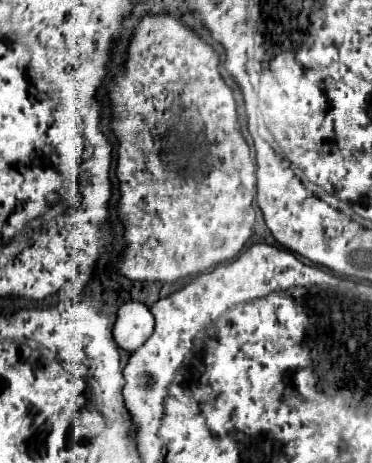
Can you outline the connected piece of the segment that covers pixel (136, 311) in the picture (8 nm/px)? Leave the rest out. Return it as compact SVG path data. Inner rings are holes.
M130 301L118 309L118 319L114 325L114 339L126 351L136 351L144 339L154 331L154 315L144 303Z

